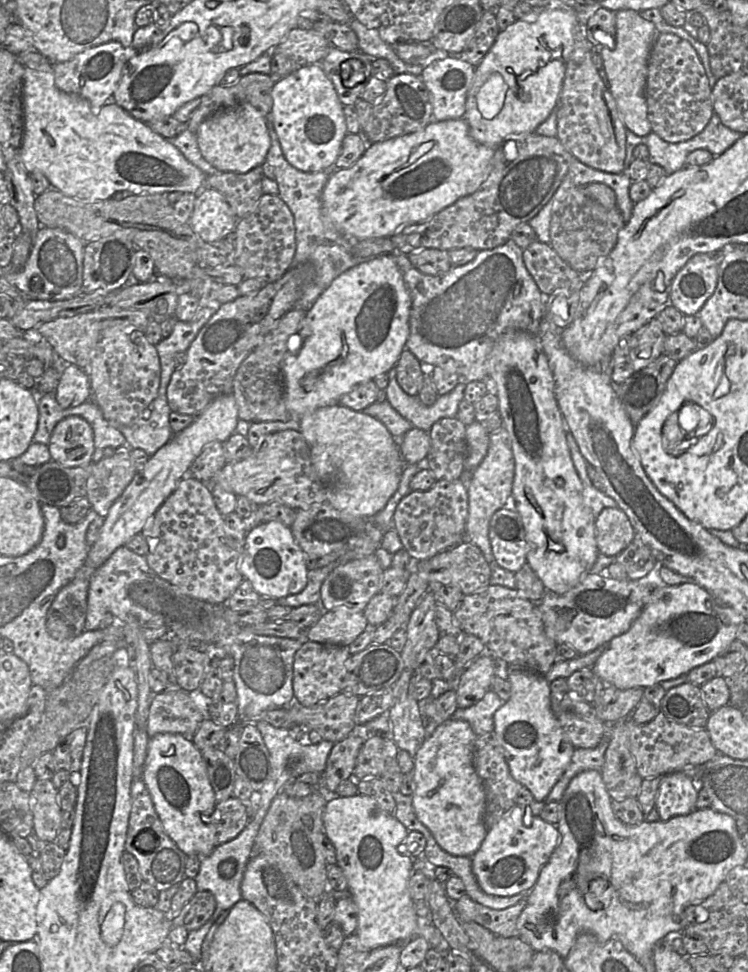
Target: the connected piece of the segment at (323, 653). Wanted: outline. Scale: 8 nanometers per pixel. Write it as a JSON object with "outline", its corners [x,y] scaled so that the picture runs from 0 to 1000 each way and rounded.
{"outline":[[[409,659],[393,675],[392,713],[393,720],[405,726],[418,726],[459,711],[463,680],[469,675],[465,666]]]}

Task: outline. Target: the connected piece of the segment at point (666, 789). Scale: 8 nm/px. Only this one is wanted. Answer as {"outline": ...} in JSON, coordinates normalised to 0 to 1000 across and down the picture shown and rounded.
{"outline":[[[910,795],[890,797],[880,811],[876,831],[885,845],[918,838],[930,832],[934,809]]]}

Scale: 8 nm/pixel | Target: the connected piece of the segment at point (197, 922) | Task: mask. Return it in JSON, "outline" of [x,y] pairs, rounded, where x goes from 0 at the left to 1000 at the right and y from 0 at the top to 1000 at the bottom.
{"outline":[[[263,917],[243,936],[233,941],[231,953],[242,953],[249,957],[262,957],[271,953],[283,942],[289,927],[279,917]]]}

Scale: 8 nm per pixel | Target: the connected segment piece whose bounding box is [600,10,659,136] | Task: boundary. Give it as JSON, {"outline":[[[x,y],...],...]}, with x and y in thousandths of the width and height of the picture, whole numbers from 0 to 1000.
{"outline":[[[829,10],[824,12],[822,48],[806,48],[802,51],[806,61],[806,70],[814,83],[814,94],[818,97],[830,121],[838,134],[853,140],[865,140],[872,136],[866,123],[864,105],[864,82],[866,61],[881,34],[874,25],[861,20],[848,10]]]}

